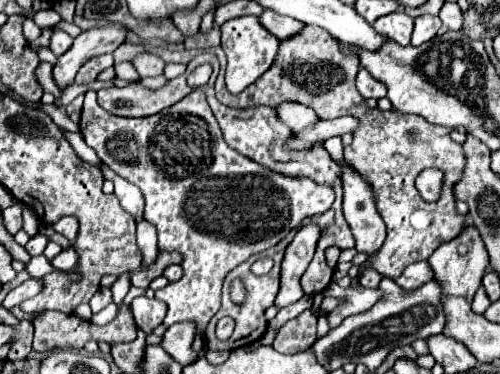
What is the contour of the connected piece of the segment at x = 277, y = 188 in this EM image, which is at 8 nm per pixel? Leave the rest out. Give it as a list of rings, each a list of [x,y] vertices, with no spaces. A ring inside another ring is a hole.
[[[198,88],[192,90],[188,96],[184,96],[184,100],[166,108],[164,112],[144,118],[120,118],[106,112],[104,108],[98,106],[96,92],[90,90],[86,92],[86,100],[82,108],[80,132],[86,144],[96,150],[96,154],[108,168],[112,168],[118,176],[126,178],[128,182],[136,184],[142,190],[146,200],[144,218],[156,226],[158,248],[164,252],[180,252],[182,256],[180,266],[184,270],[184,276],[178,282],[170,282],[168,286],[156,290],[156,298],[168,304],[168,312],[162,322],[166,328],[178,322],[192,320],[198,328],[198,334],[204,334],[210,318],[220,308],[222,282],[226,274],[238,264],[246,262],[250,256],[272,248],[304,218],[326,212],[334,202],[334,190],[330,186],[316,184],[308,178],[286,178],[282,174],[270,172],[268,168],[232,150],[222,136],[222,130],[206,102],[204,92]],[[218,200],[224,204],[222,210],[218,210],[216,206]],[[216,212],[222,212],[220,214],[222,218],[212,220]]]

